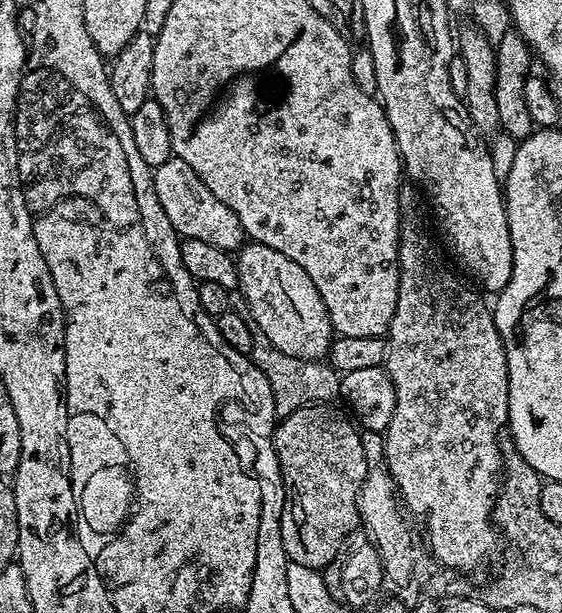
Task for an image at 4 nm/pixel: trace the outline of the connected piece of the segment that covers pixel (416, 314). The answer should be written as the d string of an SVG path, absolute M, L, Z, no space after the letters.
M403 188L400 195L400 207L402 208L402 222L398 232L398 274L400 275L400 291L396 299L396 315L392 315L390 331L384 340L386 343L386 360L384 368L388 376L391 377L395 385L396 405L395 413L391 422L388 423L384 438L386 442L380 446L384 454L386 469L394 481L397 492L400 494L400 501L407 510L419 509L426 513L426 537L430 540L430 549L434 552L433 560L439 566L450 571L462 571L458 569L478 569L482 565L482 560L494 549L494 533L496 537L496 526L492 520L494 516L494 506L500 492L500 478L504 473L504 453L498 450L498 436L503 436L504 426L508 419L508 359L504 351L504 343L496 331L494 315L489 304L485 305L448 266L442 262L440 254L434 250L434 241L430 238L430 233L426 230L426 225L422 222L422 213L418 210L420 193L417 188Z

